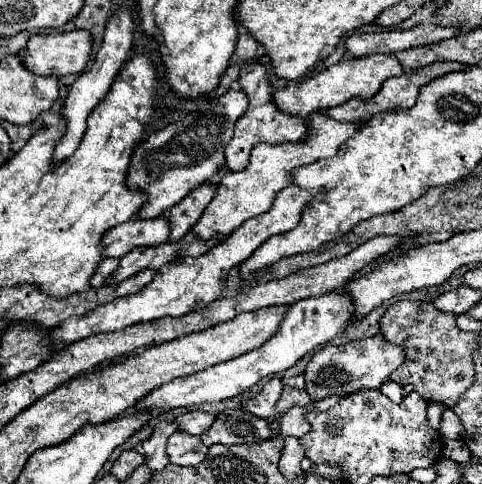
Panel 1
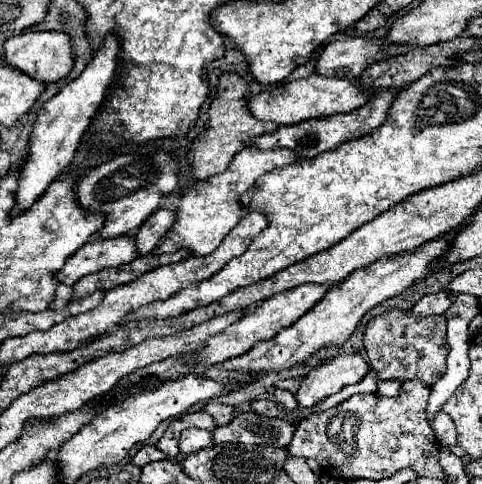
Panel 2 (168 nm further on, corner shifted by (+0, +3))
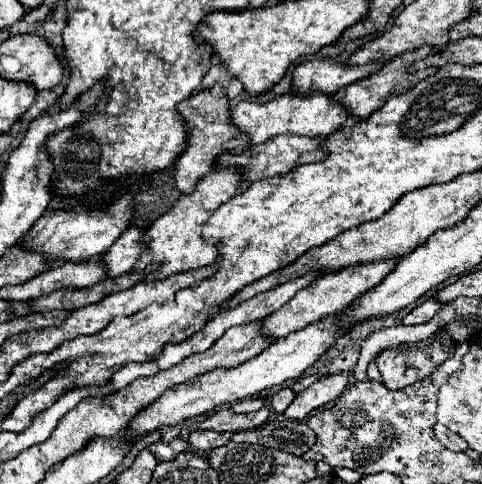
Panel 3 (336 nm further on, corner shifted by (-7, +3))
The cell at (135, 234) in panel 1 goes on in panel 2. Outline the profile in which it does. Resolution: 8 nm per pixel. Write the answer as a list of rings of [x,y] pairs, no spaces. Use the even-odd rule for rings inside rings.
[[[123,235],[115,239],[97,239],[85,243],[77,253],[73,253],[63,265],[63,269],[55,273],[55,277],[65,285],[73,285],[83,275],[119,267],[133,259],[135,259],[133,237]]]

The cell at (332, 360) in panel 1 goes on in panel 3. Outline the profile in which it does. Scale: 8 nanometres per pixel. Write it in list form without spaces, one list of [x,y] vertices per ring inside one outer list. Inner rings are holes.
[[[344,373],[326,375],[296,395],[292,405],[286,409],[286,417],[302,421],[314,409],[336,401],[340,397],[340,393],[346,391],[346,387],[348,387],[348,377]]]

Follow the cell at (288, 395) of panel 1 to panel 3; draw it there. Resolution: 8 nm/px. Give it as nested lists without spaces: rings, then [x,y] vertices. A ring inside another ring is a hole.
[[[280,389],[274,397],[272,397],[272,409],[278,413],[284,413],[284,409],[288,409],[288,405],[294,401],[296,393],[292,389]]]

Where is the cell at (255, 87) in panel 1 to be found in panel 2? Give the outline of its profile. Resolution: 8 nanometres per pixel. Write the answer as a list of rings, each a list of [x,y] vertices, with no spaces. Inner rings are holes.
[[[223,73],[219,77],[217,97],[207,109],[207,123],[201,125],[201,137],[193,139],[191,143],[191,155],[193,155],[191,177],[193,179],[205,179],[205,177],[221,173],[229,165],[233,155],[239,149],[247,147],[245,141],[251,141],[253,137],[259,137],[261,133],[271,133],[273,129],[277,129],[277,125],[273,123],[253,119],[253,115],[247,109],[247,99],[243,95],[247,95],[247,81],[243,77],[235,73]]]

